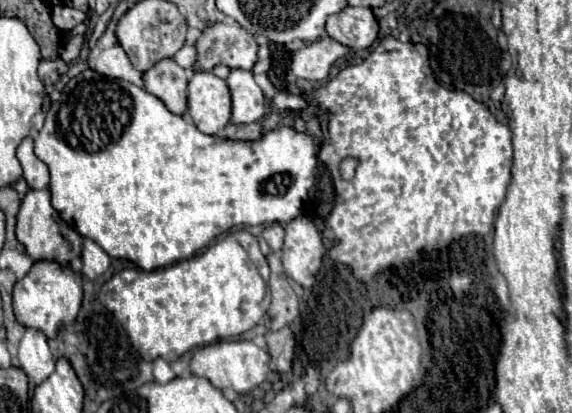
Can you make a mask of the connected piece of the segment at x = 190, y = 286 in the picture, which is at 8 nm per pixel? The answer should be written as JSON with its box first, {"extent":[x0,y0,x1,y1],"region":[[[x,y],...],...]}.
{"extent":[98,233,268,361],"region":[[[232,233],[222,241],[210,245],[200,255],[174,263],[166,269],[156,271],[124,269],[102,285],[98,299],[104,307],[108,307],[114,313],[118,323],[128,333],[132,347],[142,355],[142,359],[152,361],[156,357],[162,357],[164,361],[176,361],[192,347],[210,345],[228,337],[238,337],[240,333],[250,331],[254,325],[258,325],[266,313],[266,309],[262,307],[266,291],[268,285],[264,283],[256,265],[250,261],[248,253]]]}

